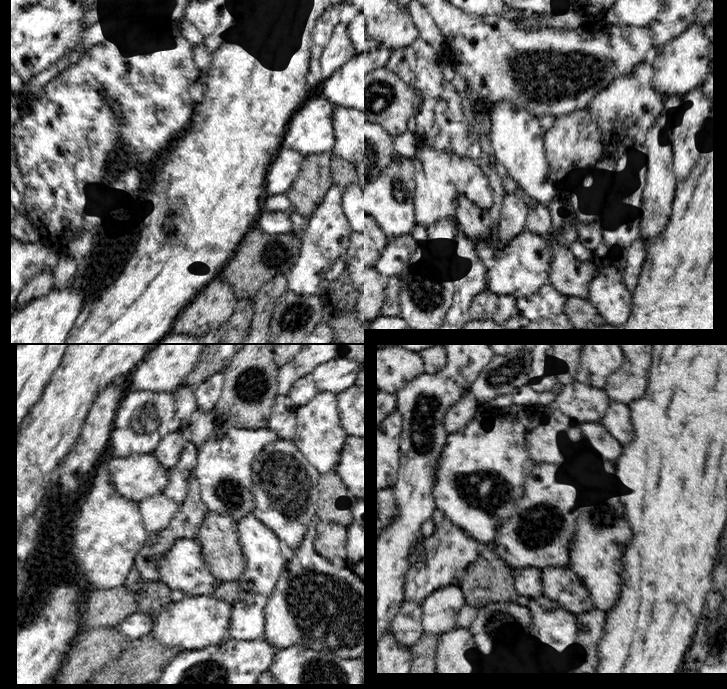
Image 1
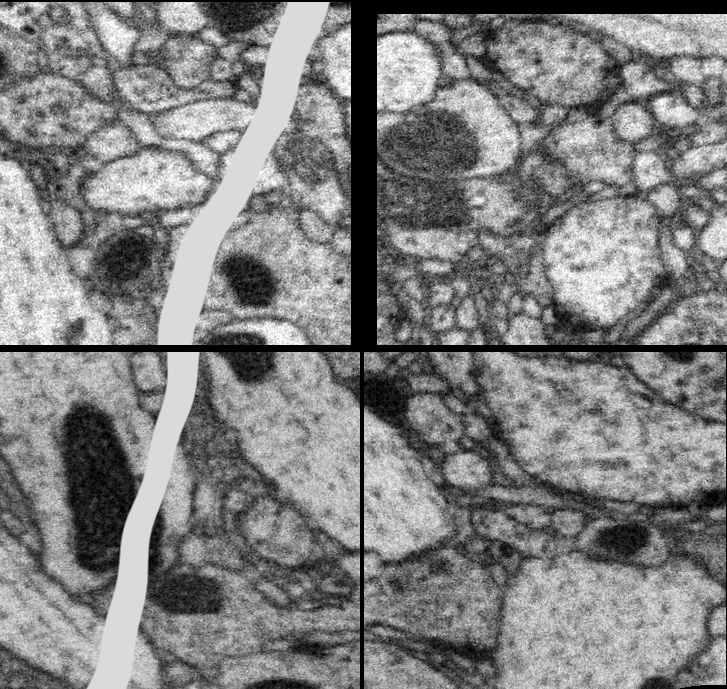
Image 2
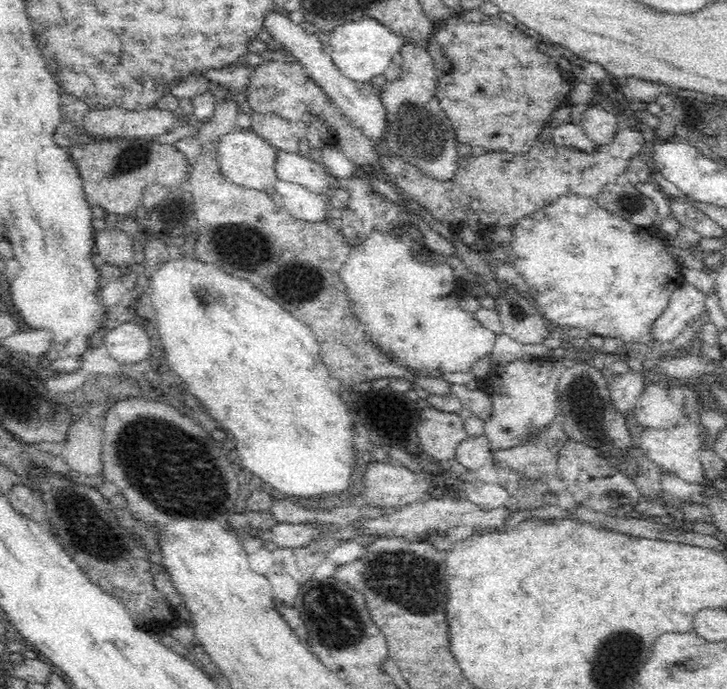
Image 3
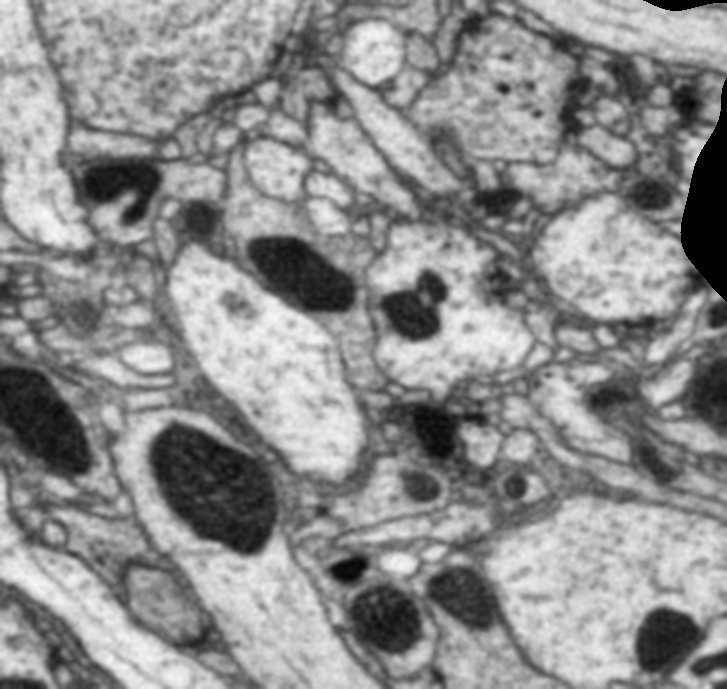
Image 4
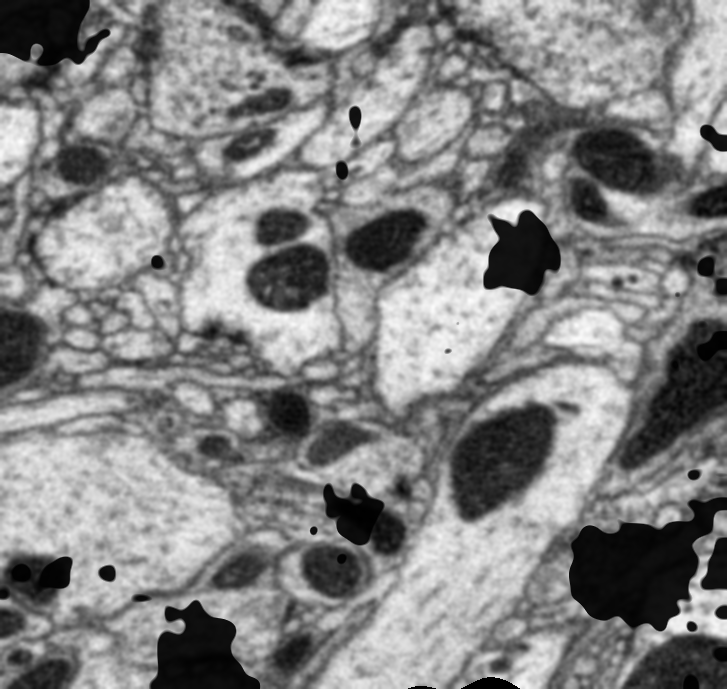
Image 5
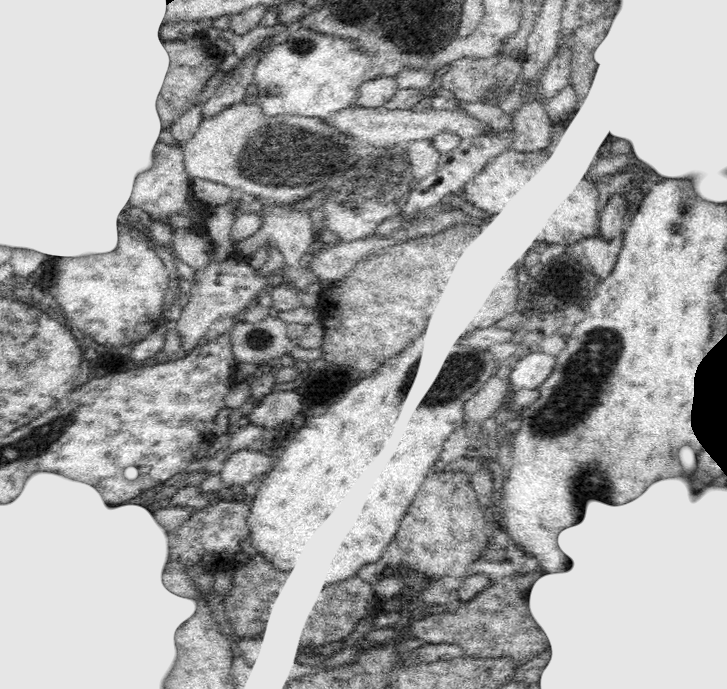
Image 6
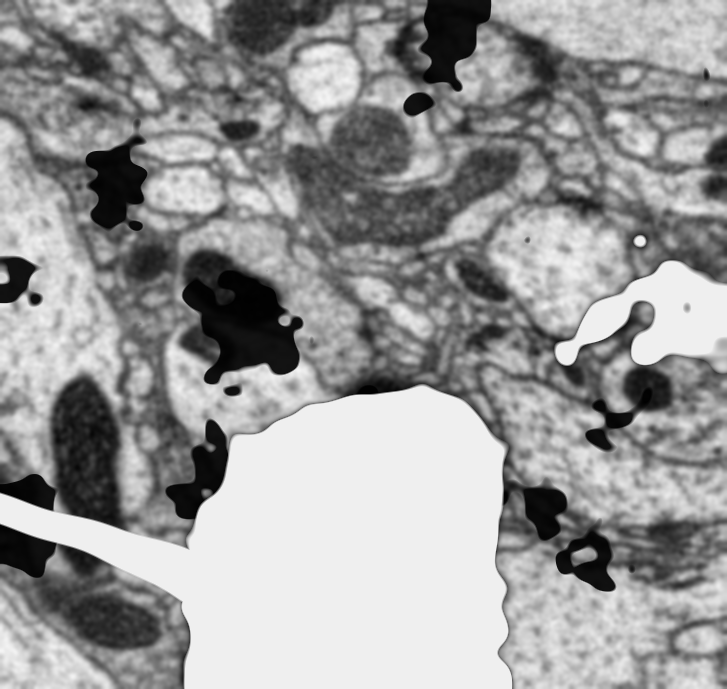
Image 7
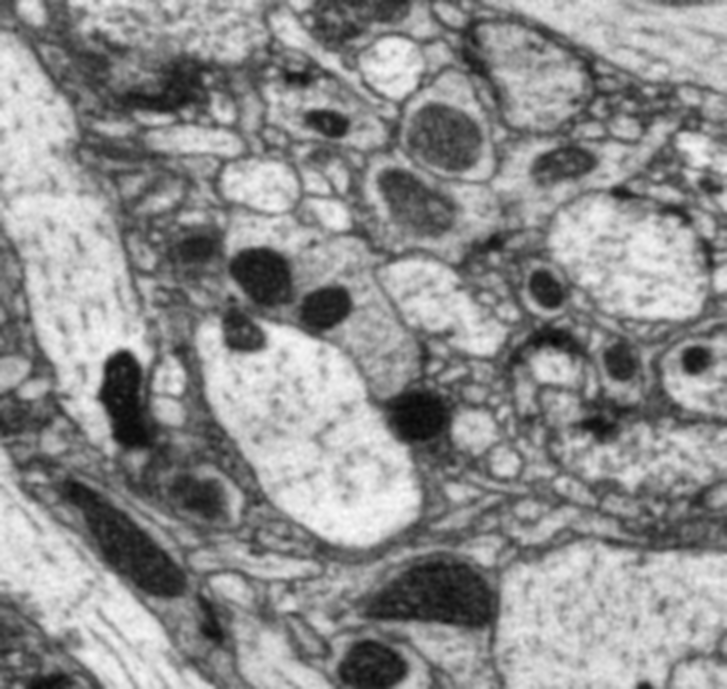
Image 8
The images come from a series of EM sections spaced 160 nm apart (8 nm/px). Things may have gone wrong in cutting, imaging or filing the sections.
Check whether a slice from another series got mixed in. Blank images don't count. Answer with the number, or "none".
1

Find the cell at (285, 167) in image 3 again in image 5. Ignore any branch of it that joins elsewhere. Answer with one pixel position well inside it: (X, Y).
(365, 161)

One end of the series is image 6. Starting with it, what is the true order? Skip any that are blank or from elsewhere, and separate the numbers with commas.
6, 2, 7, 8, 3, 4, 5

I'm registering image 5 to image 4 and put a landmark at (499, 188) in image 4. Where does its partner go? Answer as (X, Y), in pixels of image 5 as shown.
(207, 158)

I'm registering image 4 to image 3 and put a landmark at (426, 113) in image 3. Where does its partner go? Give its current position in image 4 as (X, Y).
(444, 118)

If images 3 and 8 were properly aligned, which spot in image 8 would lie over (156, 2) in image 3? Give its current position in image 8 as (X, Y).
(174, 19)

